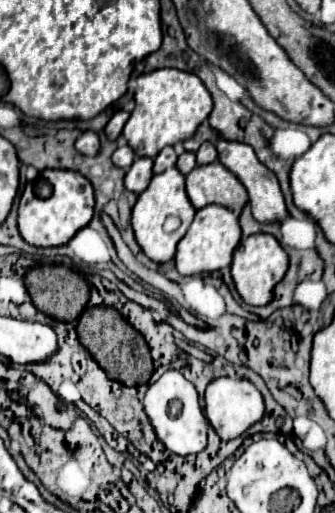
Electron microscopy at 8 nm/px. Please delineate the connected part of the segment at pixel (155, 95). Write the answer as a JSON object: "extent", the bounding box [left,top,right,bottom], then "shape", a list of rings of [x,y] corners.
{"extent":[122,68,212,158],"shape":[[[162,68],[142,74],[136,82],[136,108],[124,126],[122,136],[138,156],[156,158],[164,146],[174,146],[192,138],[196,128],[210,116],[212,96],[196,74],[176,68]]]}

